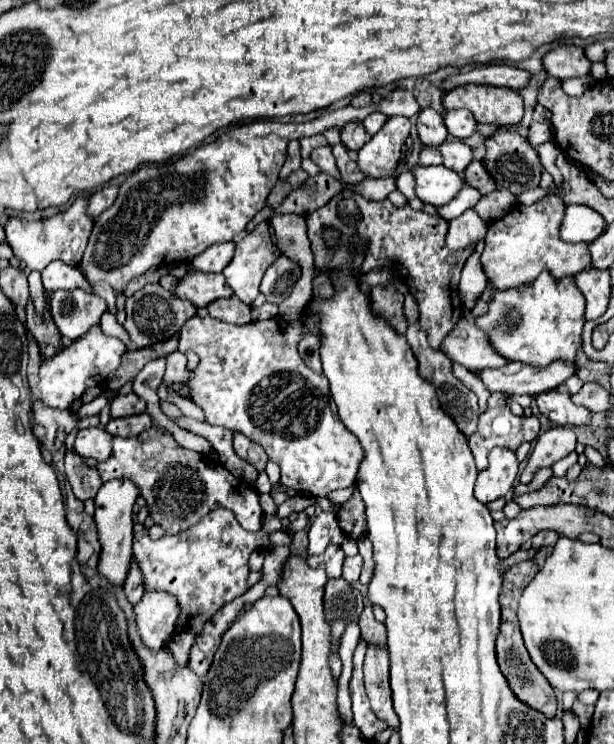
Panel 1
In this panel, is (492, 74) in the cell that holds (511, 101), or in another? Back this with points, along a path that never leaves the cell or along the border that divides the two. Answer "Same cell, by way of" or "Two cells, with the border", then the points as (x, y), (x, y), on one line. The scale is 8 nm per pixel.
Two cells, with the border (443, 93), (446, 93), (448, 90), (454, 89), (455, 87), (464, 84), (481, 84), (492, 85), (495, 87), (506, 87), (518, 91), (520, 93)

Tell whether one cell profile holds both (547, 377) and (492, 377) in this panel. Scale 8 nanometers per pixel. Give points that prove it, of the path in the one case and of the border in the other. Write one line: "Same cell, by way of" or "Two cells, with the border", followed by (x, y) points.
Same cell, by way of (519, 377)

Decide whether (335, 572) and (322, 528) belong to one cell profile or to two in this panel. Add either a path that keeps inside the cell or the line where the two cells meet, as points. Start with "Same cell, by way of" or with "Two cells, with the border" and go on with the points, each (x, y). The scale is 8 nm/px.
Two cells, with the border (308, 555), (322, 555), (326, 551), (326, 548), (328, 548), (328, 546), (341, 546)

